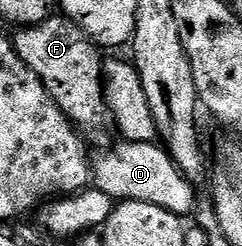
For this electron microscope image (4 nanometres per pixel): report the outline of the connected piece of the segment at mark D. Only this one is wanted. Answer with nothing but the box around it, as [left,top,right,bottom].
[92,140,198,219]

